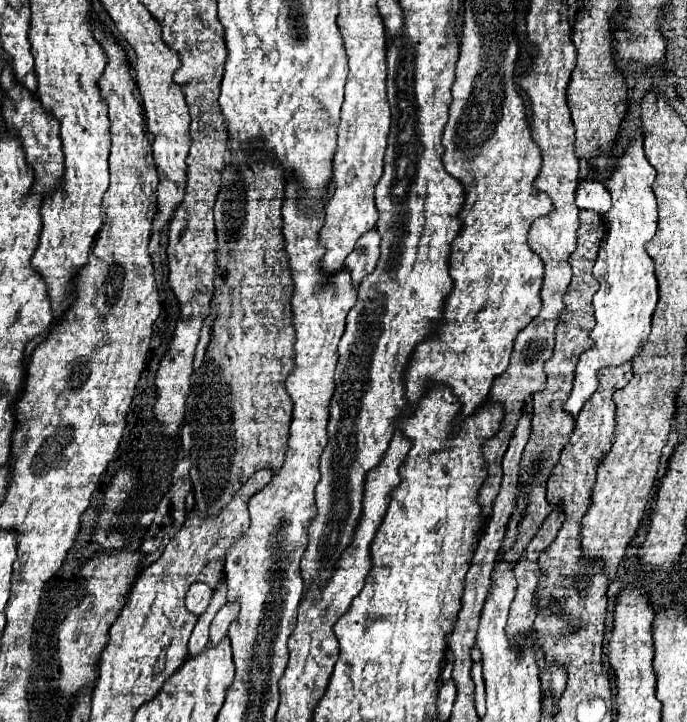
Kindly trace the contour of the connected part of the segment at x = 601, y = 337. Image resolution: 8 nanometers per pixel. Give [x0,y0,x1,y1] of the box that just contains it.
[565,134,657,416]

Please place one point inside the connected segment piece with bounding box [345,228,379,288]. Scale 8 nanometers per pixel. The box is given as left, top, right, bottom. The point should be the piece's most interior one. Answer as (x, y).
(362, 260)

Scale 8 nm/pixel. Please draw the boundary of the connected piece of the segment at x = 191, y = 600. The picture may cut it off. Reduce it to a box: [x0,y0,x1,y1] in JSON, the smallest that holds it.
[185,584,213,616]

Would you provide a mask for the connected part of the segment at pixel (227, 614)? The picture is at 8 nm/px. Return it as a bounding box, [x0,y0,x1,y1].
[211,602,237,644]

